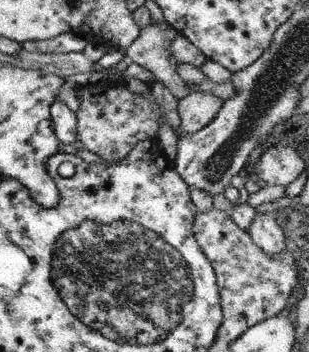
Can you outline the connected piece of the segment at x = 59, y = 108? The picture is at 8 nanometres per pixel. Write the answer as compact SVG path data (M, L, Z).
M60 86L58 92L52 98L50 104L49 118L52 122L52 129L56 140L61 144L71 145L76 141L76 116L75 112L70 112L66 104L58 98L62 92L66 92L66 87Z

